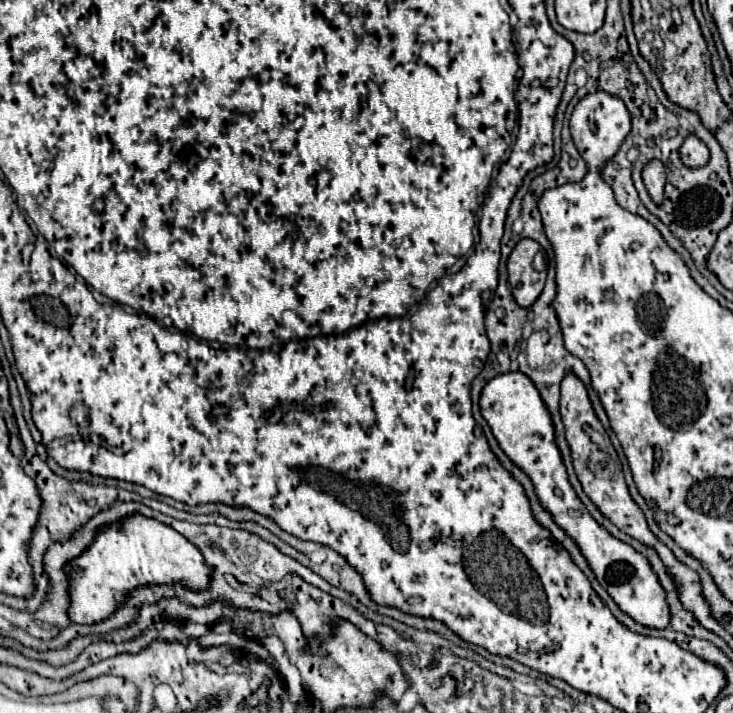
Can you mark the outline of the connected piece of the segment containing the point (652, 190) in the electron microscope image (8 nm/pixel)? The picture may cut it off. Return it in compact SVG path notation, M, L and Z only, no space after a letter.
M653 159L642 168L642 180L650 194L650 198L662 198L664 196L664 184L666 184L666 172L664 164L660 160Z

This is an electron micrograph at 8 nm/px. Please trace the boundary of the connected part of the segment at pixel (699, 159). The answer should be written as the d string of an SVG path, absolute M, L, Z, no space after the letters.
M690 134L684 140L684 144L680 146L680 158L682 158L684 166L688 166L688 168L700 168L700 166L704 166L710 160L710 152L708 152L706 144L700 138Z

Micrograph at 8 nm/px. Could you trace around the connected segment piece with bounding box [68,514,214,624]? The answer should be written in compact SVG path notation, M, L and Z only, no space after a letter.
M140 514L124 518L112 528L102 528L94 544L82 556L78 556L72 564L76 564L76 568L68 572L70 574L70 620L76 624L96 624L96 622L108 620L126 602L126 598L140 586L180 584L200 592L210 588L210 580L214 574L214 568L206 564L206 560L202 558L202 552L192 542L188 542L180 532L176 532L174 528L158 520L144 518Z

